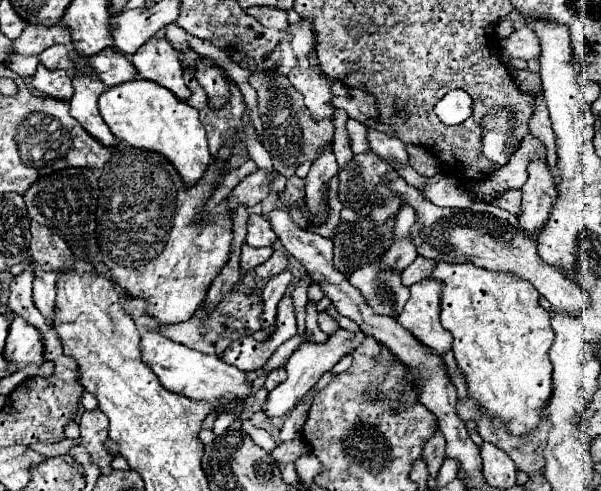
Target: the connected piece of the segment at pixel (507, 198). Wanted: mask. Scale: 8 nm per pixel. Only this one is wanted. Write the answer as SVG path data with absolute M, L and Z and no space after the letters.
M508 190L508 192L502 192L496 198L492 198L490 204L498 206L502 210L508 210L510 214L516 216L516 212L520 212L520 200L522 200L522 190Z

